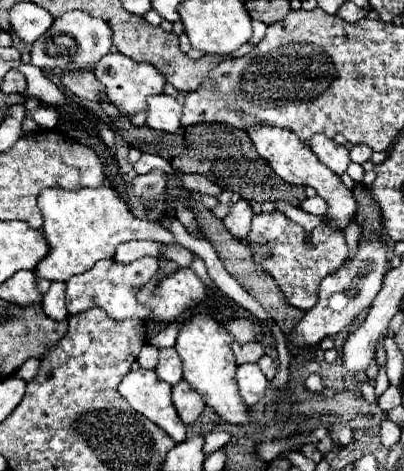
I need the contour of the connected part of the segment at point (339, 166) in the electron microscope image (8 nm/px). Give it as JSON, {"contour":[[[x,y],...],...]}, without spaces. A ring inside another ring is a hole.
{"contour":[[[318,133],[310,139],[310,149],[318,155],[318,159],[330,167],[336,175],[342,175],[350,163],[350,155],[348,149],[344,145],[338,145],[334,139]]]}

